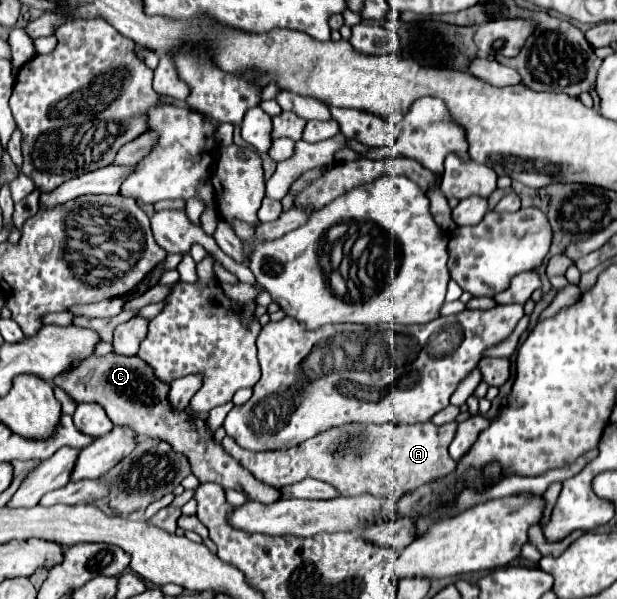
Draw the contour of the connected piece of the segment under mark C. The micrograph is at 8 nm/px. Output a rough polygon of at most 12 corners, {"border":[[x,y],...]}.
{"border":[[90,356],[54,384],[116,426],[168,442],[200,482],[278,500],[202,418],[174,412],[136,356]]}

